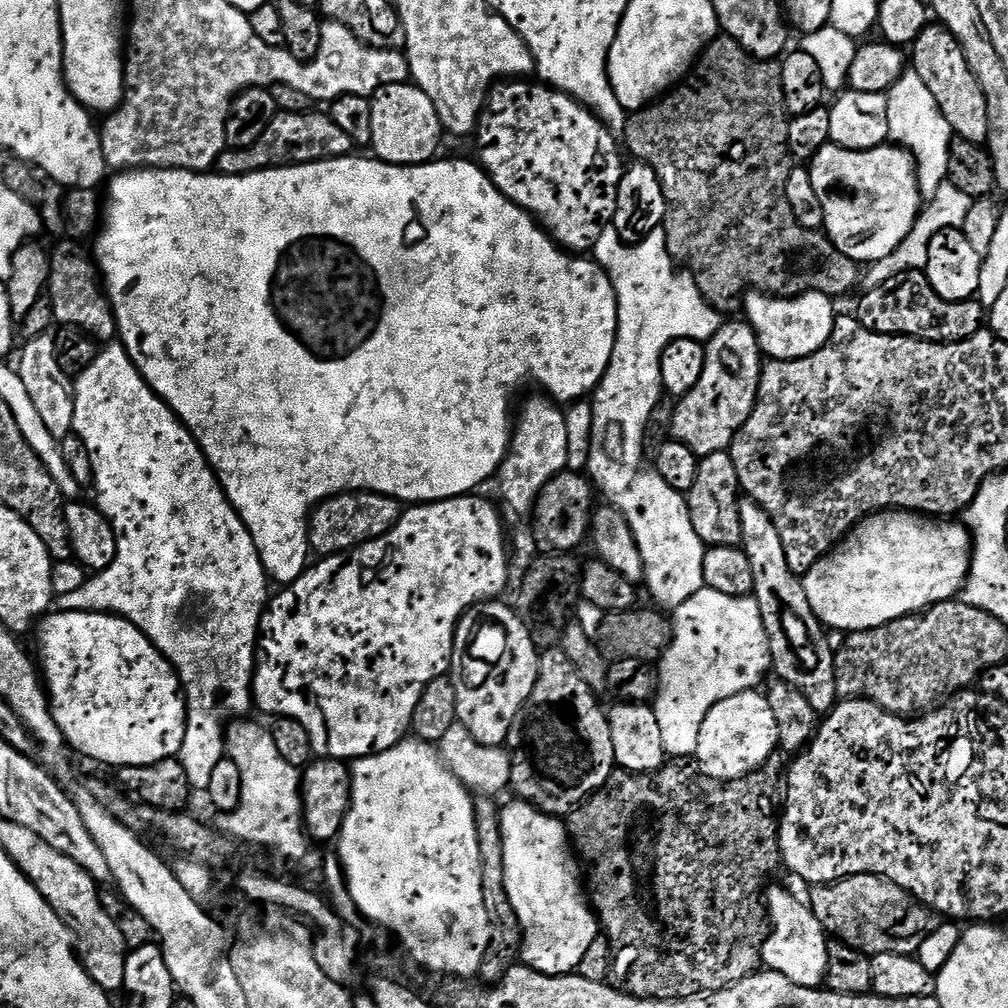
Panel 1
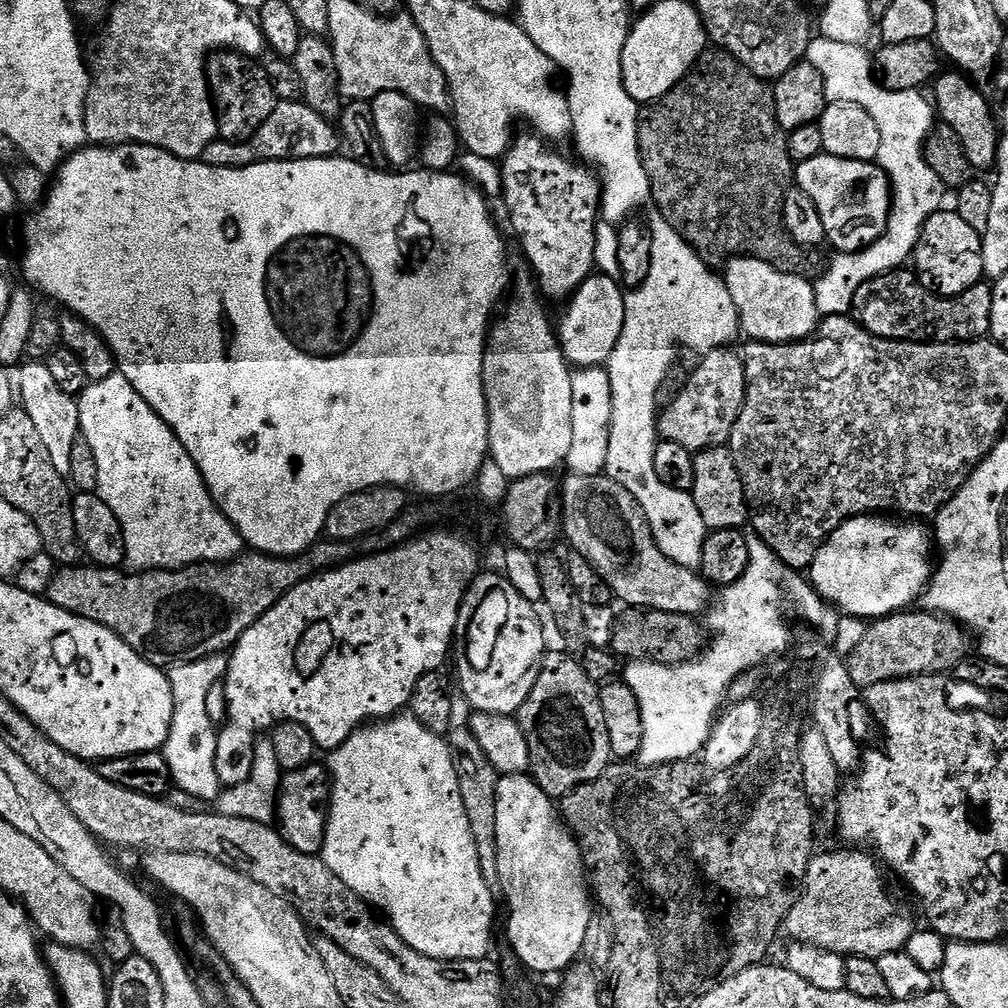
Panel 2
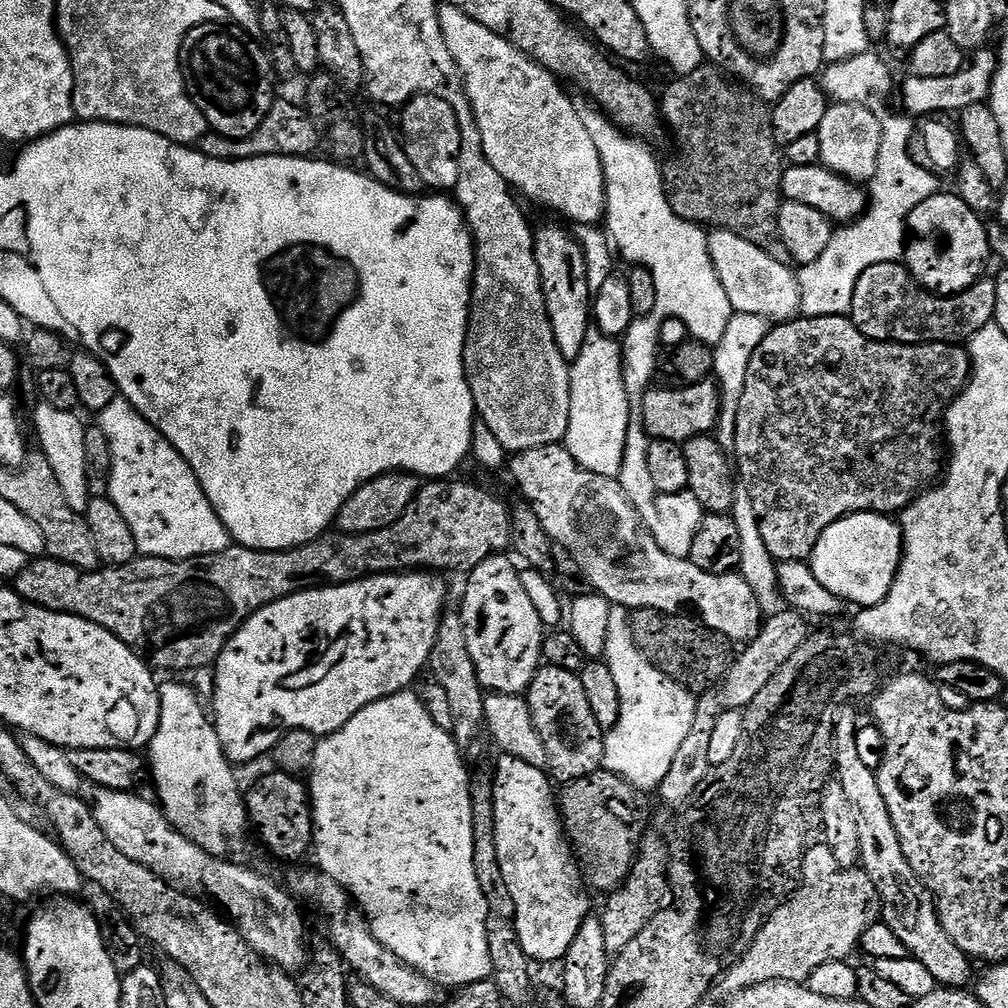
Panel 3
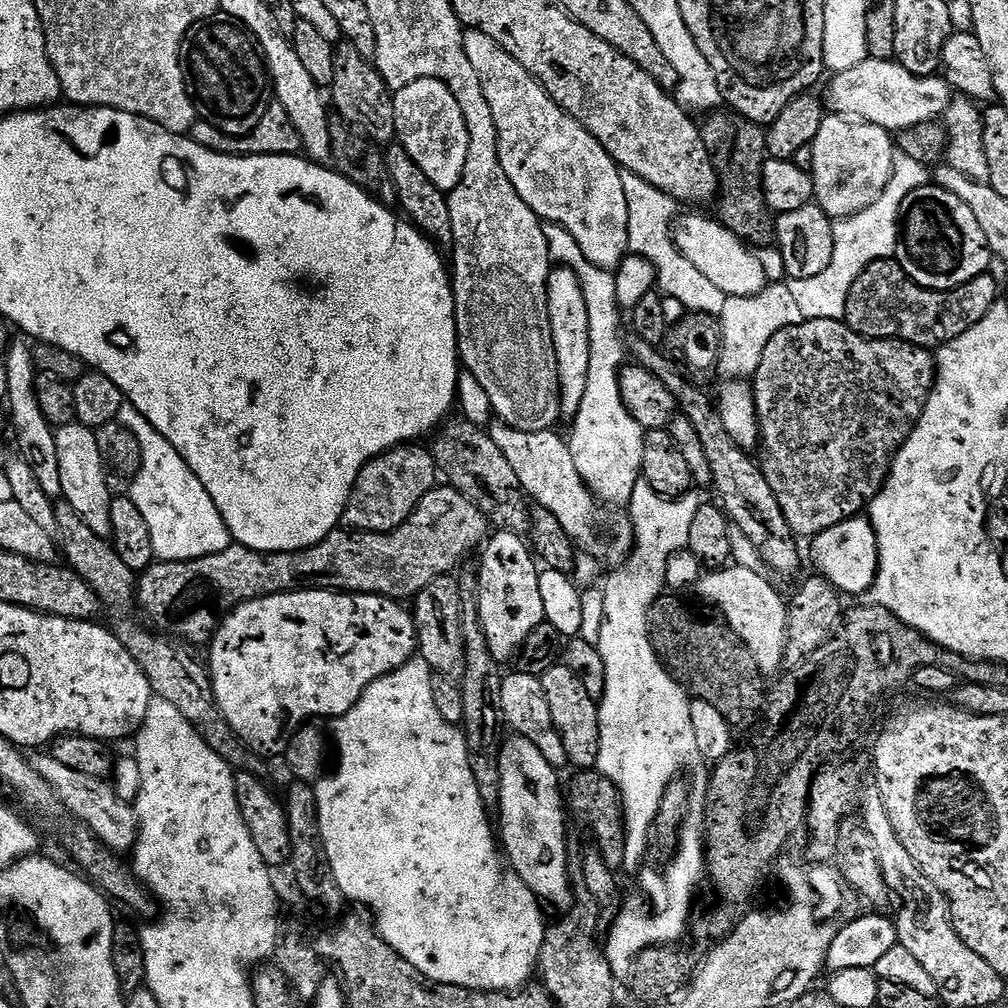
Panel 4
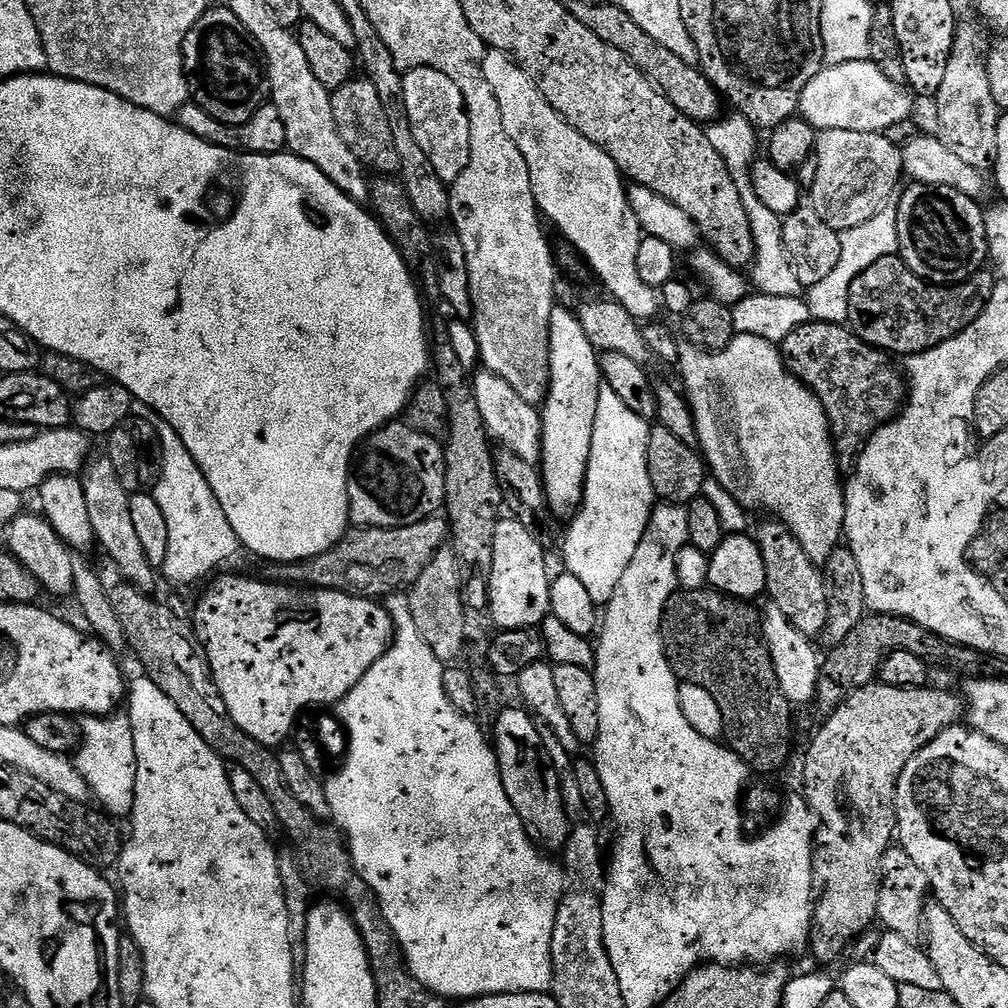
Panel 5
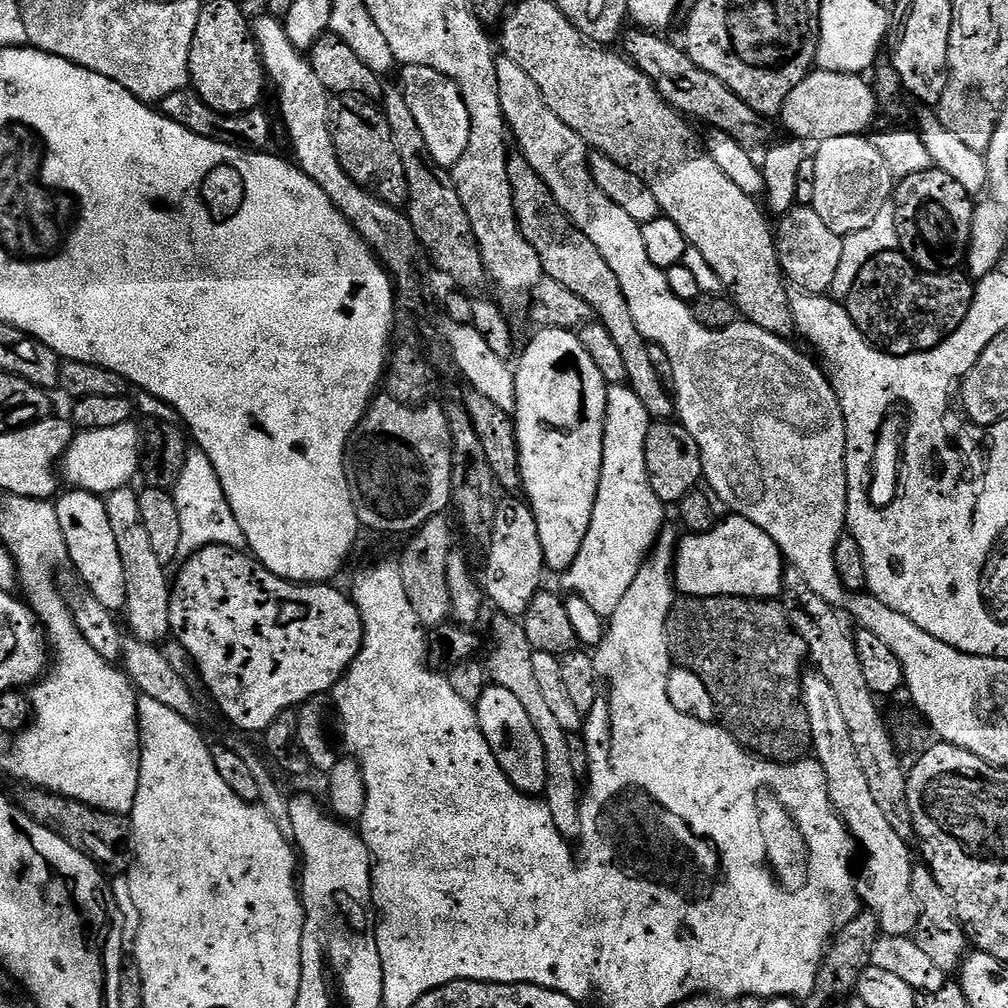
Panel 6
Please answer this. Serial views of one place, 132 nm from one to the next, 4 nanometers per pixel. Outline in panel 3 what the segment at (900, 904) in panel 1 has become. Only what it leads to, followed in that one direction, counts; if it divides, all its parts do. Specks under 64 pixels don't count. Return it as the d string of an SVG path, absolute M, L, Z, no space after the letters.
M817 842L809 847L804 854L803 872L804 885L785 904L777 903L746 954L724 973L719 991L735 994L775 980L806 982L818 966L847 961L848 955L860 948L860 939L881 919L876 883L864 873L863 867L843 868L827 844Z

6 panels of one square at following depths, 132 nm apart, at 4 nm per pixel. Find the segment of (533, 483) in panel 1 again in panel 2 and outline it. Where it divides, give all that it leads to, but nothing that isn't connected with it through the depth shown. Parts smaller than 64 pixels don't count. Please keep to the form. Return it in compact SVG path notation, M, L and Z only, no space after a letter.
M531 275L528 276L520 276L517 280L515 277L510 299L503 305L504 313L502 308L488 329L488 342L484 350L488 450L490 459L498 464L509 481L539 472L551 473L556 470L552 468L559 464L561 467L568 459L570 441L574 438L574 390L570 390L573 369L560 348L554 320L548 317L544 309L545 301L538 291L537 281Z

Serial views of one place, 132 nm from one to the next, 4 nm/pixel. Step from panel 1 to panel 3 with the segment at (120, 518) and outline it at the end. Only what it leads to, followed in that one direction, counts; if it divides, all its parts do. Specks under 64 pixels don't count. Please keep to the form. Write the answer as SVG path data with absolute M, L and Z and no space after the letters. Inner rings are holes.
M117 398L110 402L98 414L98 427L106 434L112 455L107 497L122 510L122 518L134 530L139 555L189 560L230 547L226 526L210 506L194 470L130 401ZM161 683L159 690L160 725L146 756L164 816L202 850L217 858L227 857L244 828L246 832L249 827L246 796L236 781L237 769L226 758L198 693L187 683Z

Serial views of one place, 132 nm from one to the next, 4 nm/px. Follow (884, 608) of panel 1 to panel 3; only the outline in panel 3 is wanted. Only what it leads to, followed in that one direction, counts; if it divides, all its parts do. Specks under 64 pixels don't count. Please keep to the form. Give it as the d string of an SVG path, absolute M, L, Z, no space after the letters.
M855 512L853 516L844 516L834 526L830 526L818 538L810 557L814 577L830 592L849 605L869 608L882 602L890 594L894 578L900 569L900 560L904 556L904 532L891 515L882 512Z

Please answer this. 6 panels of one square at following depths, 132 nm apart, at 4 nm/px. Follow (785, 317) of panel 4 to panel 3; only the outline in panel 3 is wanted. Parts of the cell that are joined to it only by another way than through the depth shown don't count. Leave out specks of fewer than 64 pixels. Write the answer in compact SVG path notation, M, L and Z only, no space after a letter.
M733 313L729 325L726 326L726 333L713 351L713 377L721 394L719 421L715 426L714 435L723 452L729 456L735 455L736 452L738 402L745 393L746 371L749 369L750 359L769 330L769 321L762 319L760 315Z

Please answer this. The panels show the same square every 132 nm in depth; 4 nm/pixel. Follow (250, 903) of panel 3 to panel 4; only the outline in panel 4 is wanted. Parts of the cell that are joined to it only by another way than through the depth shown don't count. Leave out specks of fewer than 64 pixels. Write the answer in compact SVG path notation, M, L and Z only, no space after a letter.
M36 754L31 757L34 770L50 784L54 794L66 806L69 816L85 824L98 839L117 854L131 853L136 847L136 836L140 832L140 822L136 819L136 809L128 804L111 788L108 780L89 778L87 774L77 774L74 770L62 766L50 754Z

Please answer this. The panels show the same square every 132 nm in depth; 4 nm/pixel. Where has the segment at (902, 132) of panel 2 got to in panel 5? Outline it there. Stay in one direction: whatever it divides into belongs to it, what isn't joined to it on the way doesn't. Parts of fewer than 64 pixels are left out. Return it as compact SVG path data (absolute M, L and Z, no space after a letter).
M896 189L891 194L887 203L880 208L878 214L863 223L862 226L852 227L848 231L840 233L840 250L838 265L833 273L821 282L810 288L806 294L806 303L811 317L819 323L843 324L848 321L849 316L849 288L858 274L865 272L874 262L882 257L897 255L899 244L897 242L897 206L901 202L901 189Z

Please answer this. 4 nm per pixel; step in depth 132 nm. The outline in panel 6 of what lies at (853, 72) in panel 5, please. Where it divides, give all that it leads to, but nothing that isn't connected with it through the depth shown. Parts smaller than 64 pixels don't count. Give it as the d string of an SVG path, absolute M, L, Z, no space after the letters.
M814 70L787 96L780 122L783 122L789 131L787 133L795 139L819 142L826 138L865 133L877 110L872 87L861 75Z

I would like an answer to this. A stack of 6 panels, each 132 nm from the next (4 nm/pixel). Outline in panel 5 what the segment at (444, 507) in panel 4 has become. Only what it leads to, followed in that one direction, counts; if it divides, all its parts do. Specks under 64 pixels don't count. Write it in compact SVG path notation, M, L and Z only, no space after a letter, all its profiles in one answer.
M443 515L428 516L424 520L414 522L410 526L402 526L401 528L357 528L349 527L344 533L343 538L334 546L330 546L330 550L326 550L322 554L318 554L309 560L293 560L291 564L282 564L279 562L273 563L271 579L276 582L283 582L289 586L303 586L308 590L323 590L325 592L347 592L350 596L362 596L365 598L387 598L403 593L405 590L412 587L413 582L418 578L418 574L422 574L422 570L426 570L426 566L434 558L434 554L438 554L438 550L445 547L446 541L449 539L448 522Z

